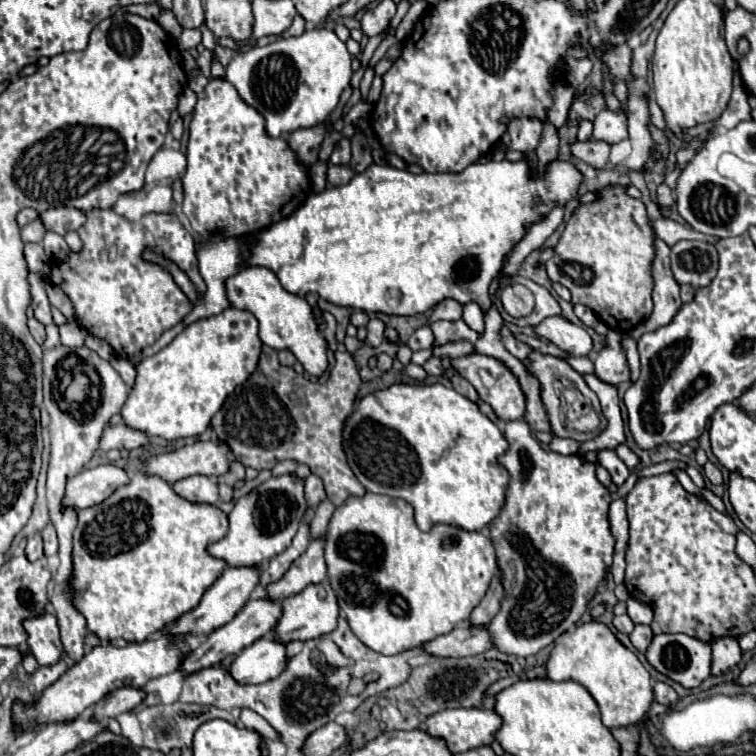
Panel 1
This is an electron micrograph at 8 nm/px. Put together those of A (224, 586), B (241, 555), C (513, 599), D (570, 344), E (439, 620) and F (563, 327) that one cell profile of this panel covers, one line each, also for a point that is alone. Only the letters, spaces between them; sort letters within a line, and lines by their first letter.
A
B
C
D F
E

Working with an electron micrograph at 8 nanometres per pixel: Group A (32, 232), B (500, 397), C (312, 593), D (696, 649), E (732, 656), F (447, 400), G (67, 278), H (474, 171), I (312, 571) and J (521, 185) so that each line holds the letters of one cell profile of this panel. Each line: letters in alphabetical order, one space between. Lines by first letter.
A
B
C
D
E
F
G
H J
I

